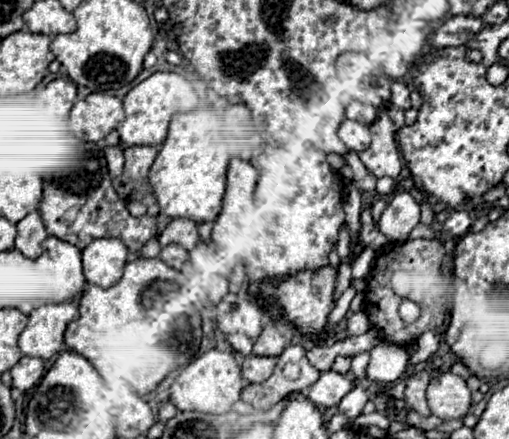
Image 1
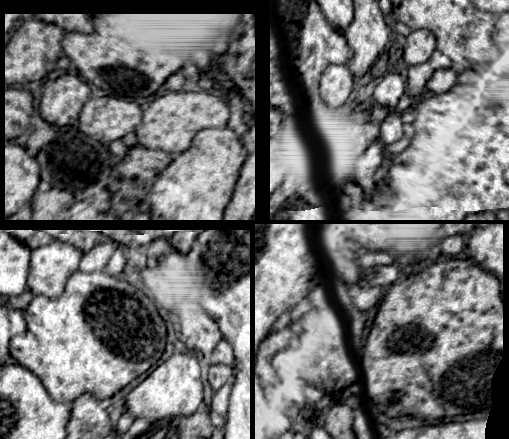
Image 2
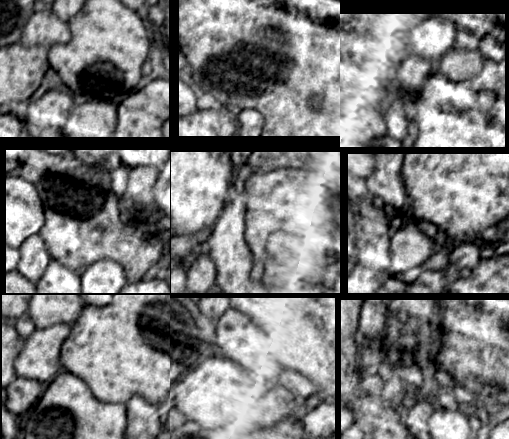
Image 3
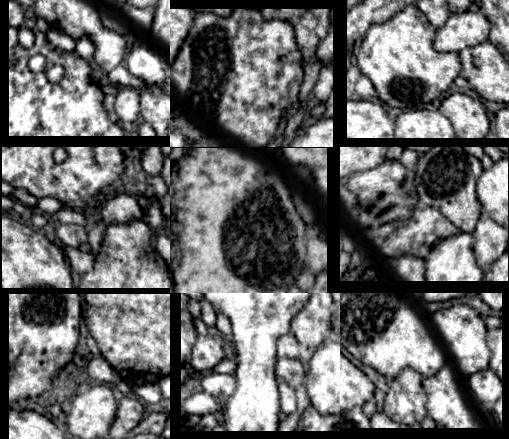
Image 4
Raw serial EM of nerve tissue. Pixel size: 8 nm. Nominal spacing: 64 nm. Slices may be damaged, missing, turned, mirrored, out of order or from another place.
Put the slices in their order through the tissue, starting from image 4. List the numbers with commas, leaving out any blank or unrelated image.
4, 2, 1, 3

